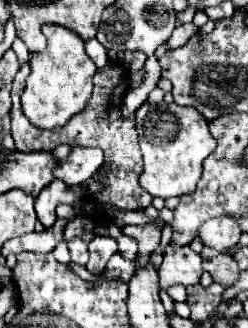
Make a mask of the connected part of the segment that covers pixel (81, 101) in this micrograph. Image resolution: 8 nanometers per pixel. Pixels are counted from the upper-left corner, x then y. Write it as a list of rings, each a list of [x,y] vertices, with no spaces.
[[[45,24],[43,34],[47,36],[47,48],[31,54],[31,72],[27,76],[27,88],[21,94],[21,104],[23,114],[29,118],[31,124],[51,130],[57,126],[65,126],[71,116],[87,106],[97,68],[85,54],[83,40],[71,30],[57,24]]]

